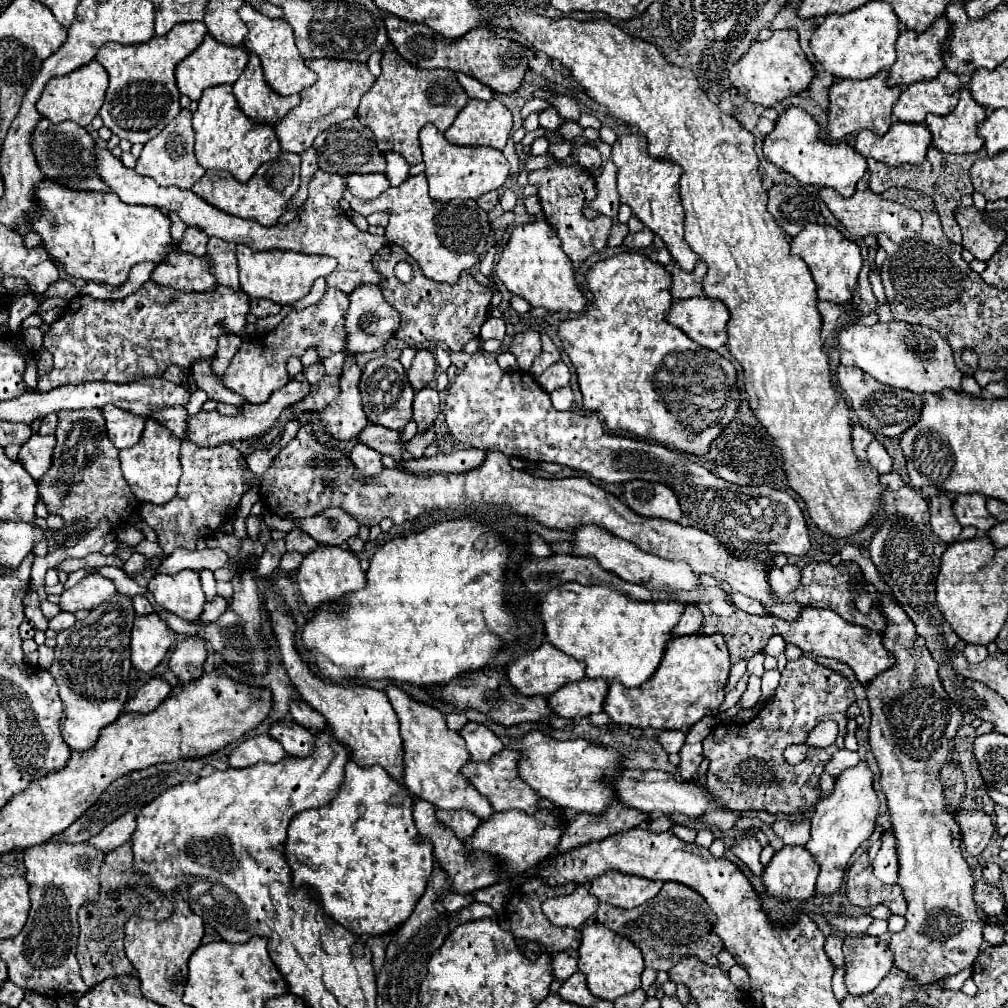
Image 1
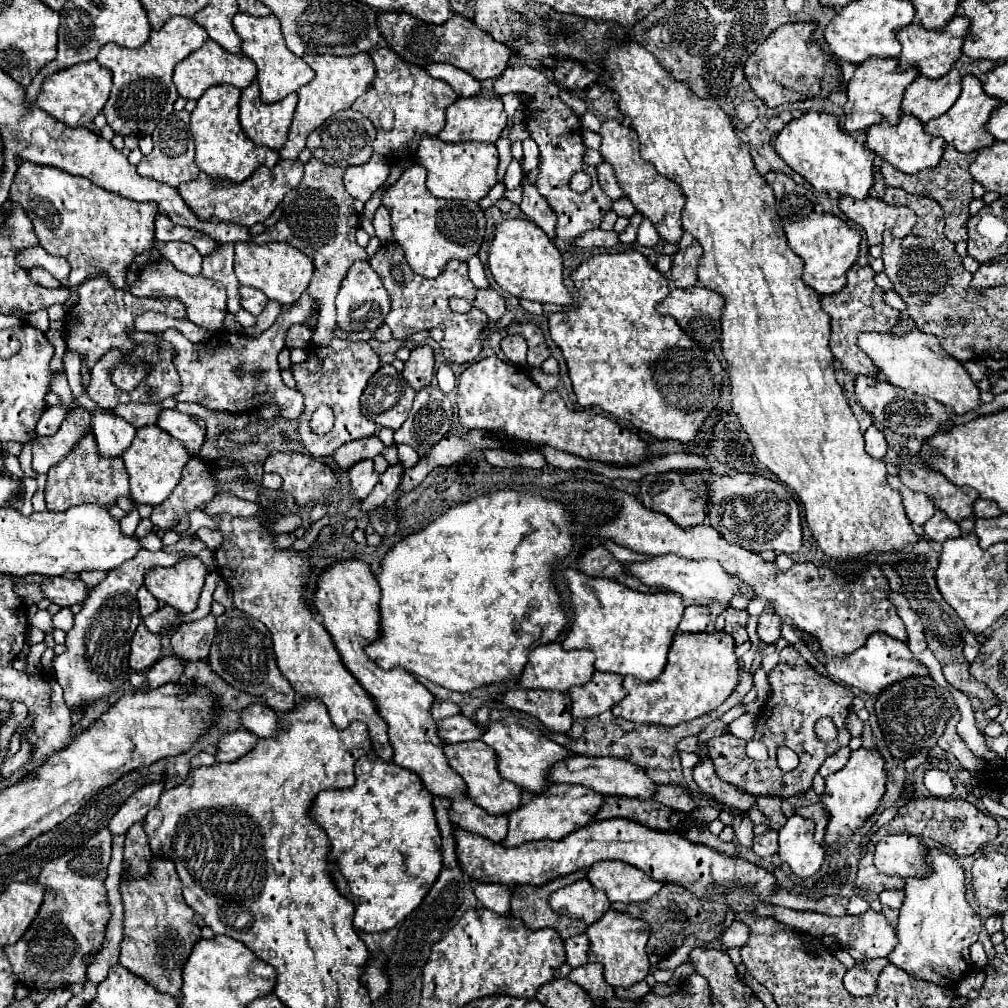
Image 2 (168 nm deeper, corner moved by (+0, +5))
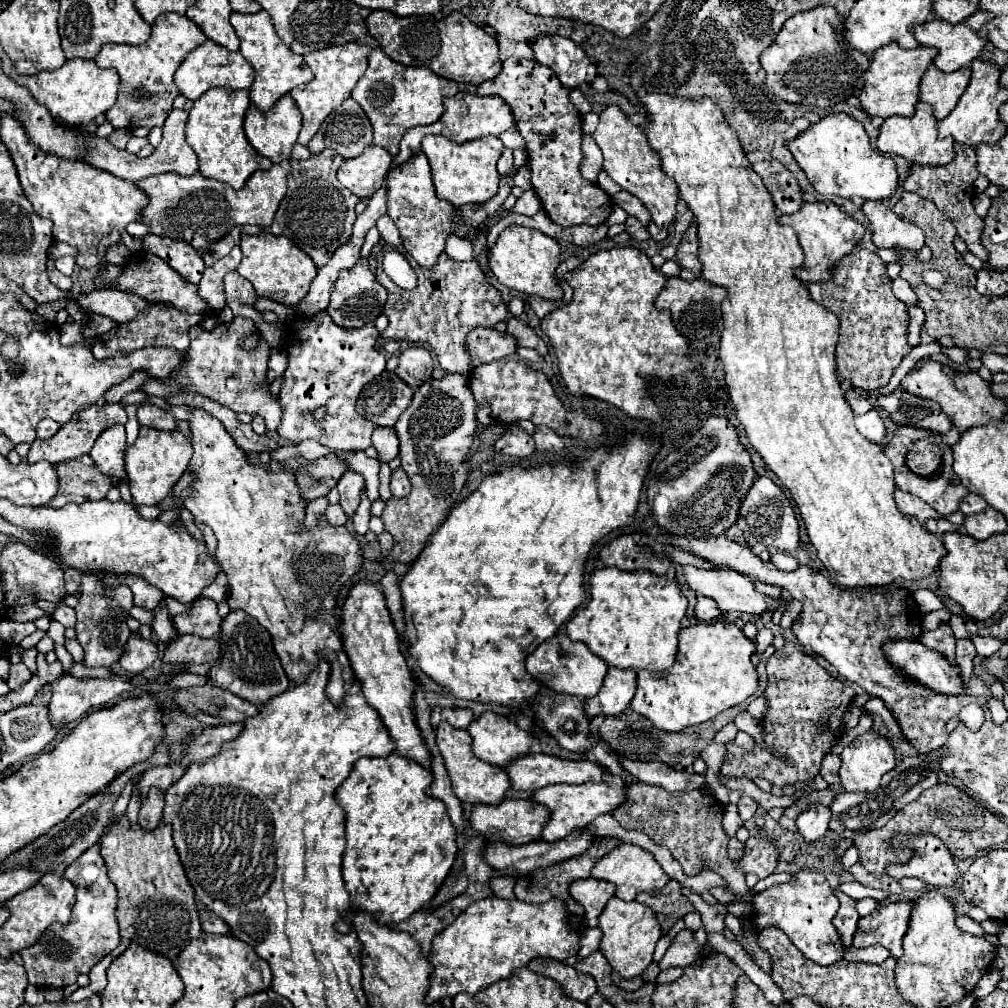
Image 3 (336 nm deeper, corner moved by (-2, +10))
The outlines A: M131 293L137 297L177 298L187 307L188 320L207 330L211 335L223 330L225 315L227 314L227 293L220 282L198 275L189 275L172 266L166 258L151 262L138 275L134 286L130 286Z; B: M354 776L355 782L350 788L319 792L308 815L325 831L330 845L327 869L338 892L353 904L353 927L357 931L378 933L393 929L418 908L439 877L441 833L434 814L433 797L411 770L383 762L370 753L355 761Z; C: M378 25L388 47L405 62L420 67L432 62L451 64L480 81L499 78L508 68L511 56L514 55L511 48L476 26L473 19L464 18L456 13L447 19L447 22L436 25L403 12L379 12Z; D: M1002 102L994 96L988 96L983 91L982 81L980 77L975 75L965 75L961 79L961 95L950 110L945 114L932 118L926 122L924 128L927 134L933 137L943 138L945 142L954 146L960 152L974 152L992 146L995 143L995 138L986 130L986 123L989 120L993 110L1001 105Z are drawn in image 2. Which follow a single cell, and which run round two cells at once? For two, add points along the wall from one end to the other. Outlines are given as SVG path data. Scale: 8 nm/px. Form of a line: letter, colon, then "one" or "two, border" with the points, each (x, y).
A: one
B: one
C: one
D: one

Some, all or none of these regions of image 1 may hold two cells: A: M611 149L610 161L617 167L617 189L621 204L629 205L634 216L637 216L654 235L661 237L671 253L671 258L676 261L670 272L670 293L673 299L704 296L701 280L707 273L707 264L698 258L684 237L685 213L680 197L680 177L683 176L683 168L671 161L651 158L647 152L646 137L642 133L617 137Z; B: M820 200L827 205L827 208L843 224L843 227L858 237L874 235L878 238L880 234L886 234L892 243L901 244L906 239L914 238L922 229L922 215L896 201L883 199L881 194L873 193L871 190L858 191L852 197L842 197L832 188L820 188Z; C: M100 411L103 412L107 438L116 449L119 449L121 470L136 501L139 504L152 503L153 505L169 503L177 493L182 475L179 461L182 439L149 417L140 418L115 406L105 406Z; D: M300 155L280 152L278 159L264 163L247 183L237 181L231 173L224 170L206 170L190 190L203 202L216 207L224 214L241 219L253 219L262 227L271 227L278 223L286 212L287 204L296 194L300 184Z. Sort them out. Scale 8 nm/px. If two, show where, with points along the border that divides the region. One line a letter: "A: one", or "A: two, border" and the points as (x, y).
A: two, border (699, 259), (689, 271), (676, 264)
B: one
C: two, border (146, 418), (136, 443), (128, 448), (123, 448), (119, 452)
D: one

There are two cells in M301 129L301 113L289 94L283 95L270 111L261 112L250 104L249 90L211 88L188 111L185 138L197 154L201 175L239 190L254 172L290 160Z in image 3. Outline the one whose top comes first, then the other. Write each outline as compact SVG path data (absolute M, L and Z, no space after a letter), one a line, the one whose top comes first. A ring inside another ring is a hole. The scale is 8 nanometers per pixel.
M211 88L193 103L188 111L185 138L199 160L201 175L227 183L239 190L254 172L271 169L271 160L259 155L244 131L244 118L250 108L249 90Z
M289 94L283 95L273 108L267 112L261 112L253 104L244 118L244 131L253 149L271 160L273 164L290 160L293 146L297 144L297 138L302 129L302 116Z

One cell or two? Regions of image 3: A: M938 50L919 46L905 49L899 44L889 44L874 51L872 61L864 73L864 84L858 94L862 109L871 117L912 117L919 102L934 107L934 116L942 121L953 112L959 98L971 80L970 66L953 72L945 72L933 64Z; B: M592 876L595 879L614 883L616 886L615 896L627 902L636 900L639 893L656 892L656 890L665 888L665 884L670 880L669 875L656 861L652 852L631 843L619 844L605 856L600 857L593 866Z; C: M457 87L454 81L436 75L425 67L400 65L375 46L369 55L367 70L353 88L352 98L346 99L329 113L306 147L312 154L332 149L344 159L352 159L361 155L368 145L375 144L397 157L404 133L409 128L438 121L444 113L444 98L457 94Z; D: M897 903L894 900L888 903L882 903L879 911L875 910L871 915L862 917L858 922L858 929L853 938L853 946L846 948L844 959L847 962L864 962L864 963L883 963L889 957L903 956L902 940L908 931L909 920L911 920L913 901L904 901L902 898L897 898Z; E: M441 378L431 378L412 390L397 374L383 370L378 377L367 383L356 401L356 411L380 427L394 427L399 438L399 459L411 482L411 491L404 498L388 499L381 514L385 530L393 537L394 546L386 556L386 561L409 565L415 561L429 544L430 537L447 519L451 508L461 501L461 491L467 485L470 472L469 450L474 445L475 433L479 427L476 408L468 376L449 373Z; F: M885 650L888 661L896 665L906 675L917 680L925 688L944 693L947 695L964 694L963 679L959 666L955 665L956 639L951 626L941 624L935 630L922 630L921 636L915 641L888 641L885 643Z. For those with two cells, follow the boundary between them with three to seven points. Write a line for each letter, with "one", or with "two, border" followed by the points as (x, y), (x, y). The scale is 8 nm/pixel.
A: two, border (932, 64), (924, 71), (919, 83), (918, 98), (920, 101)
B: one
C: two, border (351, 98), (362, 109), (370, 122), (373, 143)
D: two, border (852, 946), (863, 948), (873, 944), (882, 945), (891, 956)
E: two, border (414, 390), (410, 403), (396, 419), (394, 426)
F: two, border (917, 640), (928, 648), (940, 652), (954, 665)

